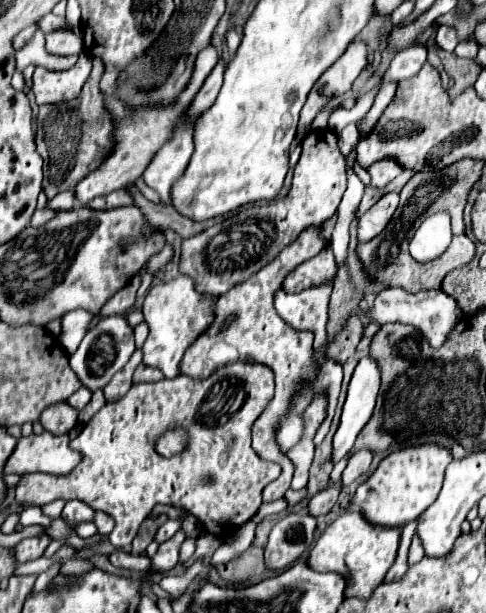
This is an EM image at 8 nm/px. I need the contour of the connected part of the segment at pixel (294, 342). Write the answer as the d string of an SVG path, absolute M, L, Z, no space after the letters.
M308 227L306 231L302 231L302 235L294 243L290 243L286 249L282 249L274 261L270 261L266 267L262 267L256 275L252 275L244 283L240 283L240 285L232 287L228 293L224 293L218 299L218 323L214 323L214 327L210 327L210 331L206 331L206 335L200 335L182 359L182 373L190 375L192 379L206 379L216 369L224 367L226 363L234 363L234 361L262 363L274 371L274 375L276 375L274 397L268 403L268 407L262 411L262 415L254 421L252 447L262 459L278 463L282 467L282 473L278 479L274 479L272 483L268 483L264 487L262 503L270 503L270 501L280 499L286 493L286 489L290 487L292 473L294 473L292 461L286 459L278 451L278 445L274 443L274 421L276 421L276 417L280 417L286 411L290 393L300 389L298 381L302 381L302 379L312 381L316 375L314 365L312 365L314 333L312 331L298 331L298 329L290 327L276 313L274 291L280 289L280 285L290 269L294 269L296 265L300 265L306 259L314 257L316 253L320 253L320 249L326 245L326 241L318 233L320 233L318 227Z

